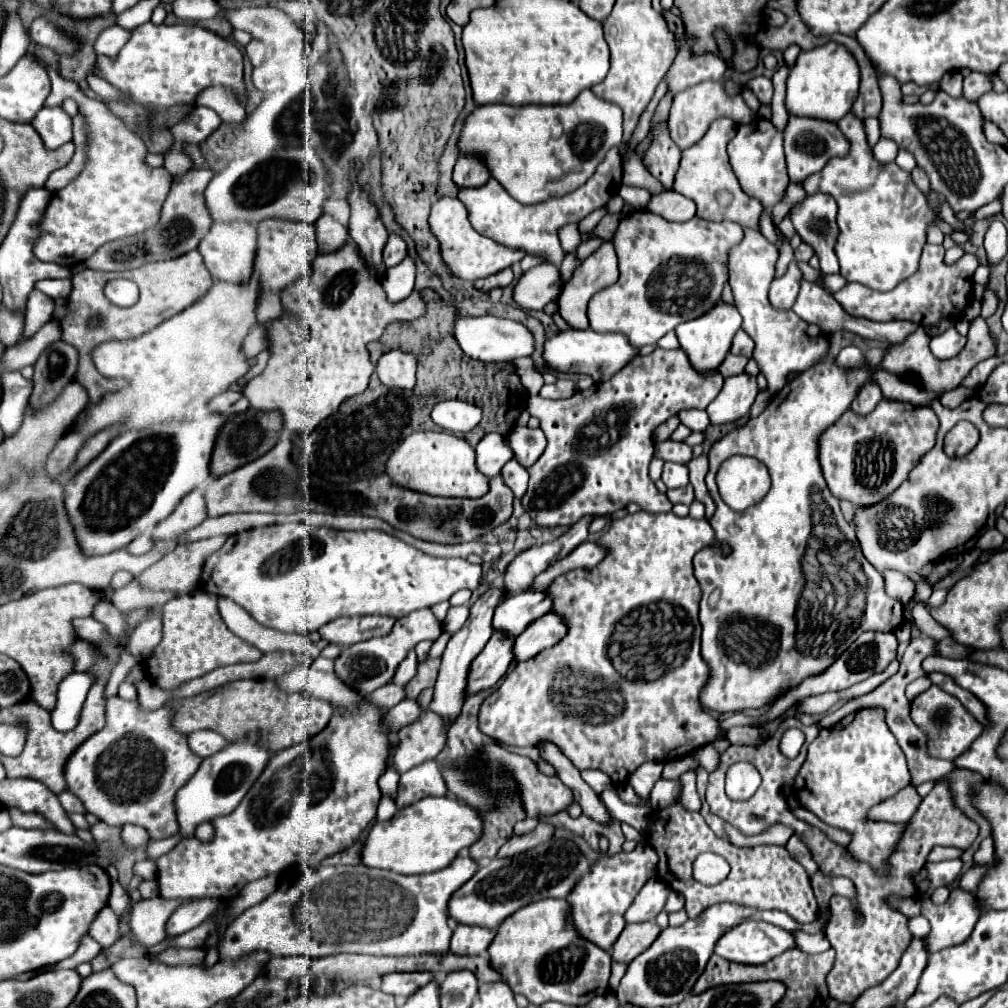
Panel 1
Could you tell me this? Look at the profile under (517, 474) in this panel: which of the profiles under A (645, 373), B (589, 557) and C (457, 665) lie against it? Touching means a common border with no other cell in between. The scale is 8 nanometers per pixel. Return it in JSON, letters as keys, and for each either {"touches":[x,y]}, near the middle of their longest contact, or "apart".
{"A":{"touches":[527,485]},"B":"apart","C":"apart"}

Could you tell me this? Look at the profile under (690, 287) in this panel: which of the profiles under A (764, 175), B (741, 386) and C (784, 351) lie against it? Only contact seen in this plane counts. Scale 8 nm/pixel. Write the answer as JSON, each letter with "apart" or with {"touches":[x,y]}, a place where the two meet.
{"A":"apart","B":"apart","C":{"touches":[730,250]}}

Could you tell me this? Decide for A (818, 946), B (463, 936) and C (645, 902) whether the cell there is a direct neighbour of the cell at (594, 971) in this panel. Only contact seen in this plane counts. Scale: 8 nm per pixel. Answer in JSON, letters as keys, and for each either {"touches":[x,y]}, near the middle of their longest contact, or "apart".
{"A":"apart","B":{"touches":[492,940]},"C":"apart"}

